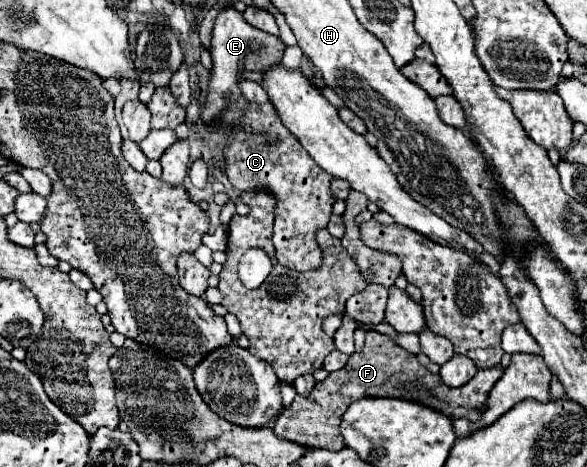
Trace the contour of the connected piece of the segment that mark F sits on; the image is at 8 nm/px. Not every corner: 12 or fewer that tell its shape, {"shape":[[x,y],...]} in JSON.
{"shape":[[370,329],[342,371],[298,395],[274,433],[338,451],[356,399],[398,397],[482,419],[498,365],[452,389]]}

